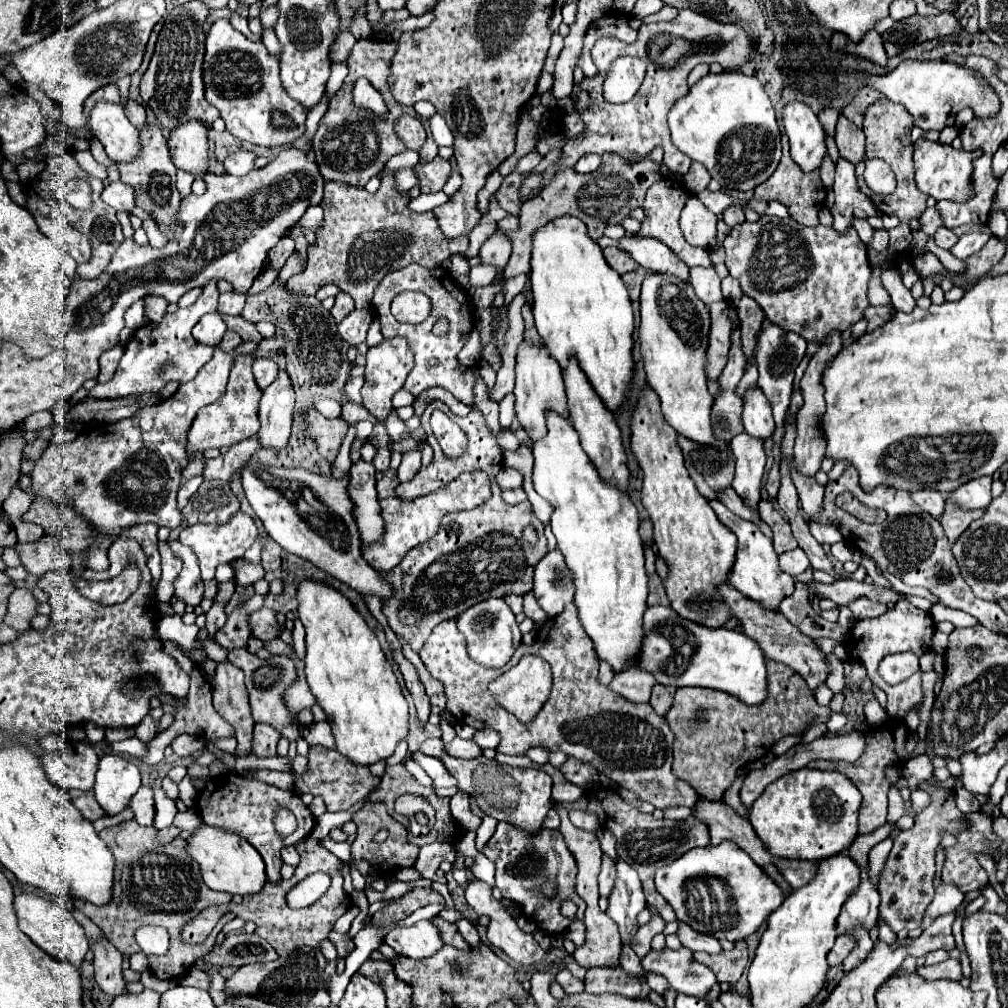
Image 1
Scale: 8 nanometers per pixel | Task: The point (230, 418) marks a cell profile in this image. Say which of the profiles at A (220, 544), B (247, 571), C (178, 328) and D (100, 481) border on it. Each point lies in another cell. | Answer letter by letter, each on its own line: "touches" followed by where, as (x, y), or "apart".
A: apart
B: apart
C: apart
D: touches (212, 402)

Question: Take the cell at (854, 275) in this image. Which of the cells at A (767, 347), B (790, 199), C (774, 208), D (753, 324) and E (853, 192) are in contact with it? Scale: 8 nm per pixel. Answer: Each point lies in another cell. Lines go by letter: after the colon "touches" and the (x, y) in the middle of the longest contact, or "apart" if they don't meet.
A: touches (786, 330)
B: touches (803, 224)
C: touches (782, 220)
D: touches (757, 304)
E: touches (840, 230)

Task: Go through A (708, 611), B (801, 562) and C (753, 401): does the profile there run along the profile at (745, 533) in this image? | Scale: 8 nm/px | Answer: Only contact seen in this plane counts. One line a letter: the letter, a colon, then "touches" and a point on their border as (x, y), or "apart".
A: touches (731, 532)
B: touches (782, 570)
C: apart

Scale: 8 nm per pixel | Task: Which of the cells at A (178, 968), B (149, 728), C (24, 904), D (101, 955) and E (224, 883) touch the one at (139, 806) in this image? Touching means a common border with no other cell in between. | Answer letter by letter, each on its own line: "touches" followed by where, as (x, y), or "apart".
A: touches (141, 824)
B: apart
C: apart
D: apart
E: apart

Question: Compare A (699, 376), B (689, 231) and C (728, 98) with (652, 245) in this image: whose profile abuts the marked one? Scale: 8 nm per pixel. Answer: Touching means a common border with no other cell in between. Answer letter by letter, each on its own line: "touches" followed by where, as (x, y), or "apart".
A: touches (669, 274)
B: apart
C: apart

